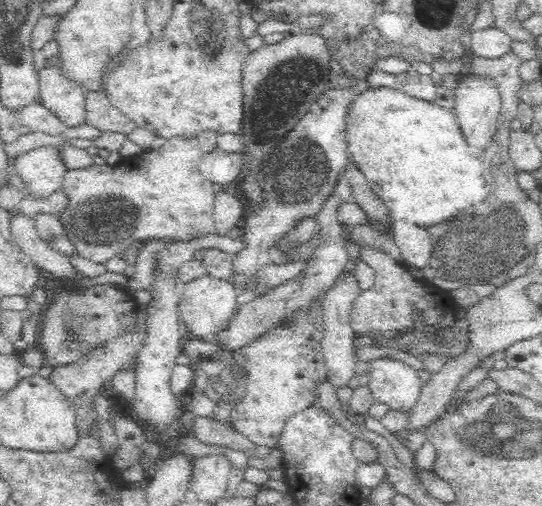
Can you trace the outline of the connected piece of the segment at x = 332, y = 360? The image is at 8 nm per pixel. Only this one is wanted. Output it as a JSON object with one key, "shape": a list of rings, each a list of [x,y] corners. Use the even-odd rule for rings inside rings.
{"shape":[[[347,267],[341,271],[340,277],[334,282],[334,285],[327,289],[323,294],[323,312],[325,335],[322,339],[322,350],[326,359],[326,364],[329,370],[328,383],[334,386],[335,389],[344,390],[347,388],[348,382],[354,376],[355,362],[354,344],[355,332],[351,324],[351,311],[355,299],[361,295],[363,291],[359,287],[355,269],[347,270]]]}

